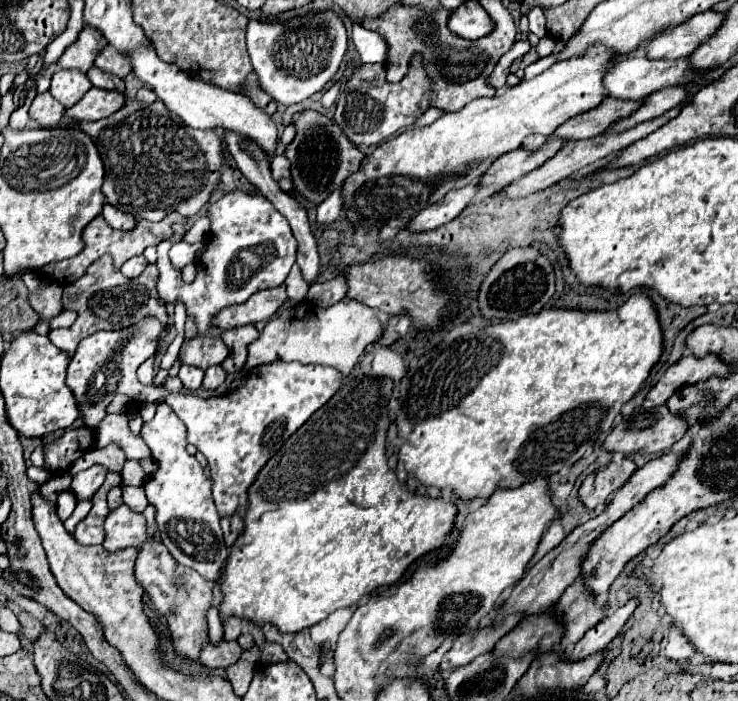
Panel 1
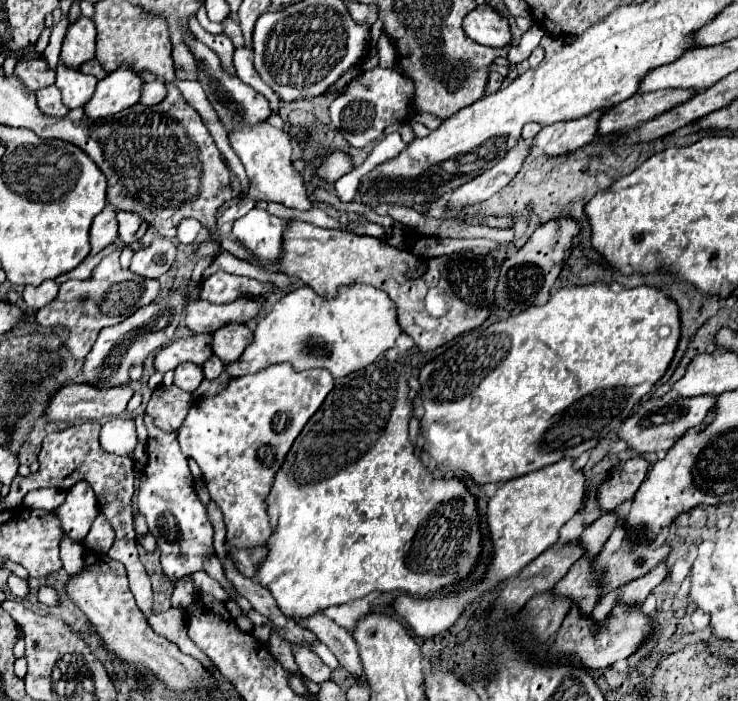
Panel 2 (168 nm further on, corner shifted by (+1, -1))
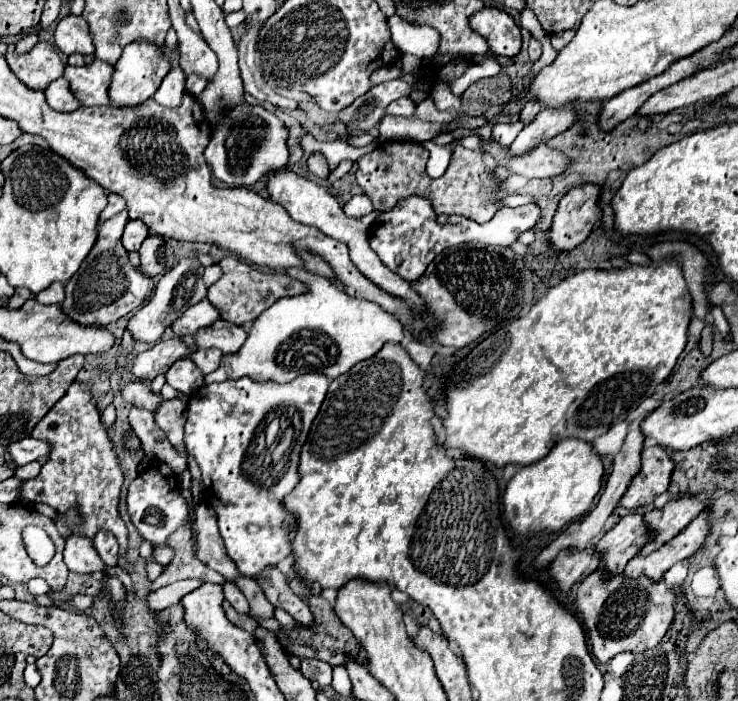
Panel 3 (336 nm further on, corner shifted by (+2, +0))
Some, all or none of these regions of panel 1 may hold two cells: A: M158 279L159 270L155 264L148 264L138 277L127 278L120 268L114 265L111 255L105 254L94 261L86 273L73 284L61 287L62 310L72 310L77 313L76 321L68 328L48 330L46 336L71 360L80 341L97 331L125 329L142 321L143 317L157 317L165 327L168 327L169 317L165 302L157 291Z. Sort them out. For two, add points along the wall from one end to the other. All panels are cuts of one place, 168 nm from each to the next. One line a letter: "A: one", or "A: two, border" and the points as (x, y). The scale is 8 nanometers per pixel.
A: one

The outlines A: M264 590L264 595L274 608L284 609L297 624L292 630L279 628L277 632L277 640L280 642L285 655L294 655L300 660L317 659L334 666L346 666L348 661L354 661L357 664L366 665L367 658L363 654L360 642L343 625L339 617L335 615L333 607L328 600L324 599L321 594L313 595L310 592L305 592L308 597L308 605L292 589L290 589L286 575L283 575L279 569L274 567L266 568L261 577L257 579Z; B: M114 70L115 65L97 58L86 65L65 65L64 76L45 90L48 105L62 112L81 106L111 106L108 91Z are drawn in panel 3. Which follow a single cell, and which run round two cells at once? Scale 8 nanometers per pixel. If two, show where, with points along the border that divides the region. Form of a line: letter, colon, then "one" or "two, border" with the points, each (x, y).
A: two, border (308, 605), (312, 616), (312, 623), (310, 625), (297, 623)
B: two, border (64, 76), (71, 92), (81, 105)

